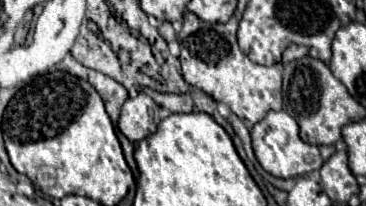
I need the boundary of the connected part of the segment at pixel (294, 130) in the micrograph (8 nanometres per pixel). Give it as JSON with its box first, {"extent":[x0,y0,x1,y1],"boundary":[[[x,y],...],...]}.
{"extent":[250,110,322,178],"boundary":[[[280,110],[280,112],[268,112],[258,124],[252,126],[250,130],[250,136],[252,136],[252,148],[254,148],[254,154],[260,162],[260,166],[270,172],[272,176],[276,178],[296,178],[296,176],[304,176],[308,172],[314,172],[314,170],[320,170],[322,166],[322,158],[320,158],[320,152],[318,152],[318,146],[314,144],[306,144],[300,140],[298,136],[298,126],[296,126],[296,120]]]}

